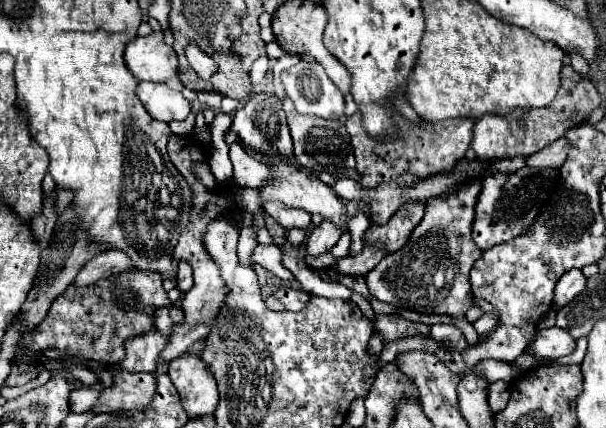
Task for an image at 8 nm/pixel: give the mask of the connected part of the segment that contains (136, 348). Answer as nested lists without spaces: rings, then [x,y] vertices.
[[[151,331],[143,337],[127,339],[125,345],[127,345],[125,359],[119,363],[119,367],[109,367],[107,369],[109,375],[121,373],[121,371],[125,371],[125,373],[141,373],[141,371],[153,373],[157,369],[159,355],[167,347],[167,337],[163,337],[163,333],[159,333],[159,331]]]

